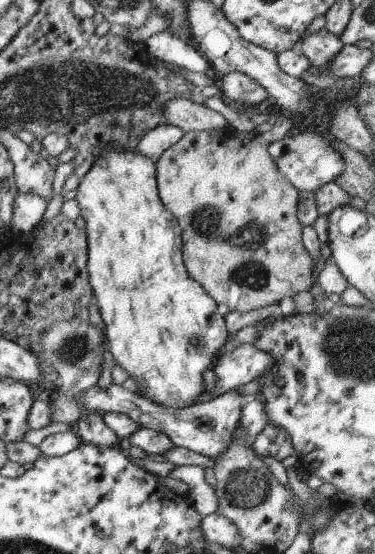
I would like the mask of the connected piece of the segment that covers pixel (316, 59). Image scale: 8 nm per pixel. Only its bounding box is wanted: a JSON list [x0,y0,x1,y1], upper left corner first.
[298,28,342,68]

